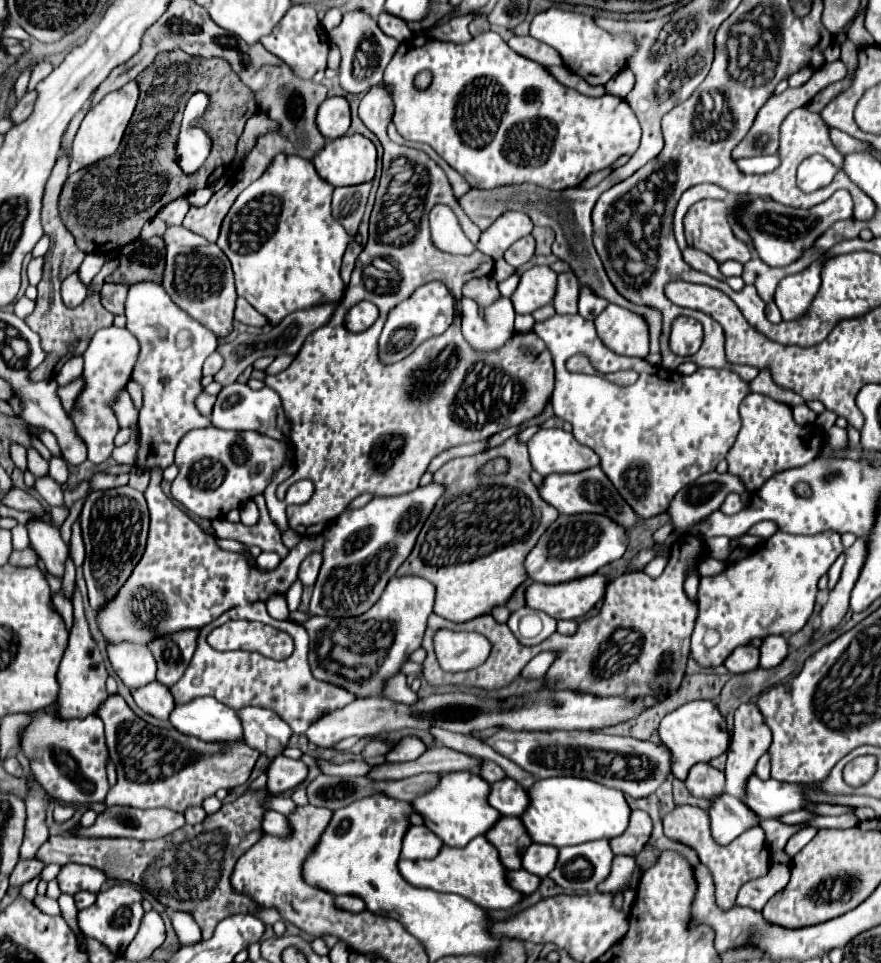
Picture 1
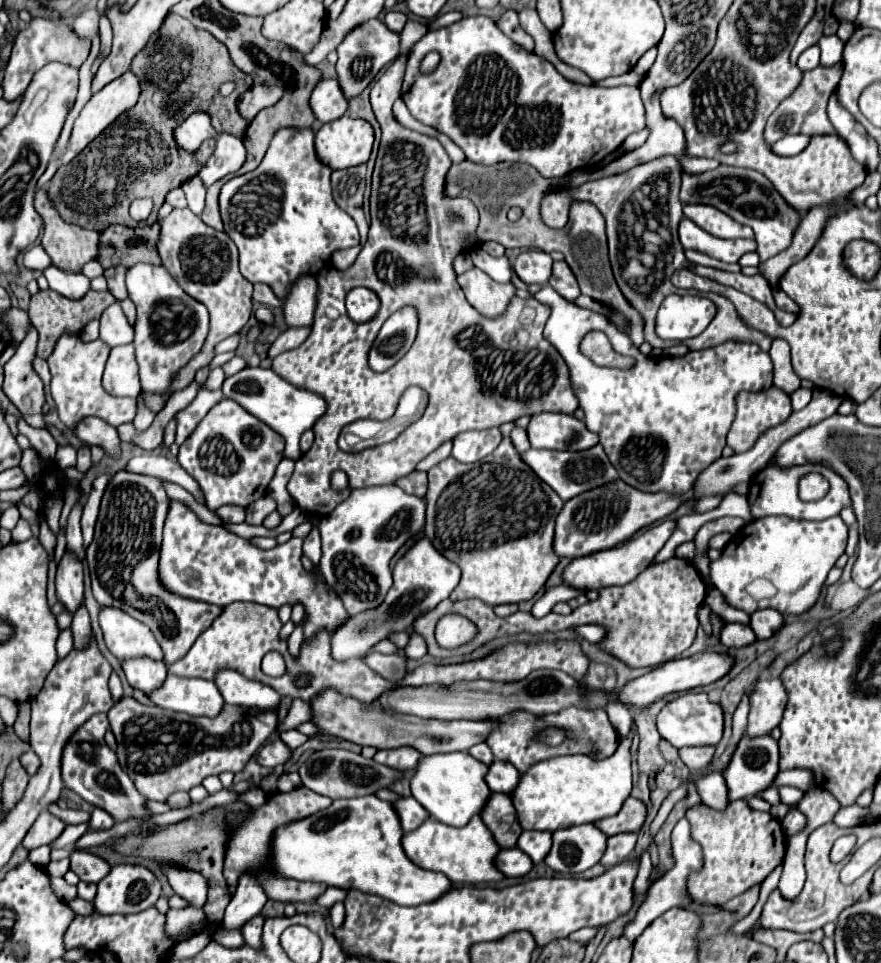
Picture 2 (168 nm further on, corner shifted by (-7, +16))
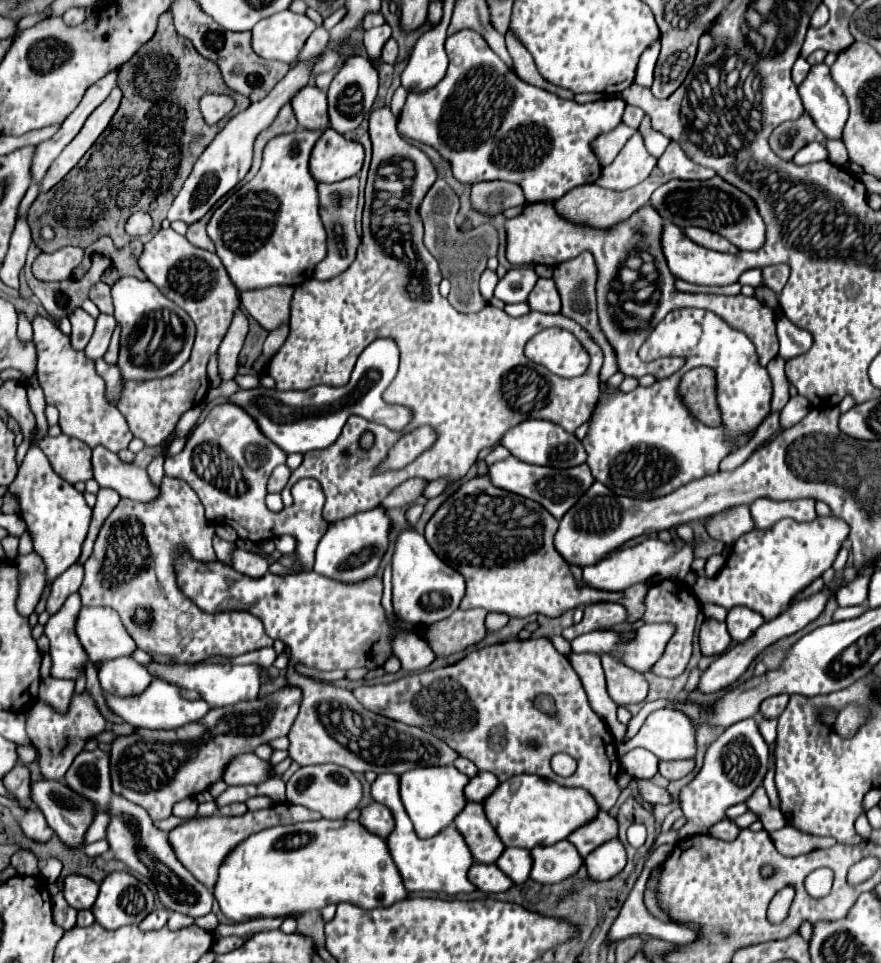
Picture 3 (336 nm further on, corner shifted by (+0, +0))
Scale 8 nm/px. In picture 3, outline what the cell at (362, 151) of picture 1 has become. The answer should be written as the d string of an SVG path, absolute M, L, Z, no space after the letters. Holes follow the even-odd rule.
M328 128L316 142L312 156L310 156L310 174L316 182L340 182L344 178L356 176L362 168L362 160L364 160L364 148L362 144L354 142L354 140L346 140L342 134L334 132L332 128Z

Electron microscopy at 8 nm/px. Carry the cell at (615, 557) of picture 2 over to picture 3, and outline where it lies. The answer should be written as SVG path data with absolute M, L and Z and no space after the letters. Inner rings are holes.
M646 538L644 542L640 542L636 546L614 550L606 558L602 558L598 564L586 566L584 582L596 590L620 592L620 590L630 588L630 584L646 582L656 574L660 574L662 578L684 580L684 576L690 572L690 564L694 560L694 548L696 548L696 542L684 542L684 540L662 542L658 538Z

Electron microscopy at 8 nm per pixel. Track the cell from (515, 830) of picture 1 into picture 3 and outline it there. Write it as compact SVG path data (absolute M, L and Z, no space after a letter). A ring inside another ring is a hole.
M468 802L466 808L454 820L456 830L464 836L472 858L480 864L492 864L504 852L504 844L490 824L486 824L486 816L482 804Z

